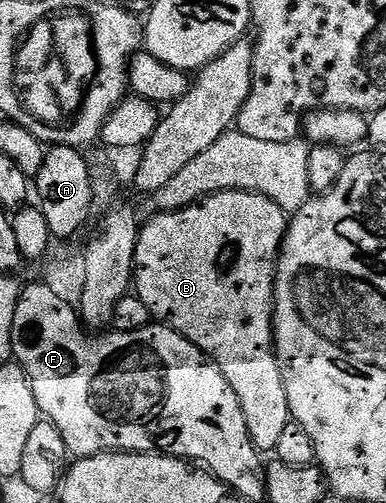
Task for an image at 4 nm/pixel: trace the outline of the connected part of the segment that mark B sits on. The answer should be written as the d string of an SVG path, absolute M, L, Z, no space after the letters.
M221 190L218 194L209 194L201 198L192 206L185 206L183 210L160 212L155 216L157 218L150 219L145 226L143 223L138 230L134 267L135 297L140 298L142 304L146 304L146 308L157 323L186 336L190 344L198 347L208 357L209 362L213 362L220 369L222 376L226 376L226 384L234 388L238 396L238 404L242 404L242 416L246 416L246 432L250 432L250 440L254 448L259 450L261 455L271 455L278 448L278 440L282 437L286 424L292 421L290 404L286 400L286 384L282 384L282 372L278 368L272 333L272 296L276 283L276 261L280 259L280 246L284 243L284 234L288 231L289 215L285 214L282 208L278 208L274 200L266 200L266 196L258 196L245 190Z

